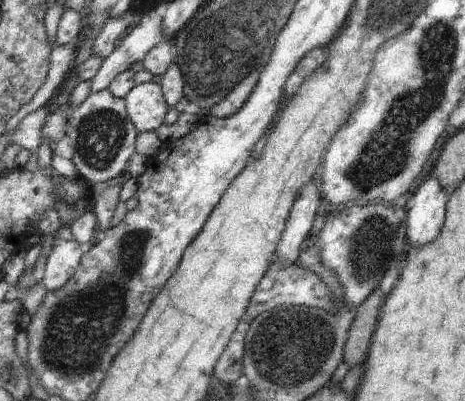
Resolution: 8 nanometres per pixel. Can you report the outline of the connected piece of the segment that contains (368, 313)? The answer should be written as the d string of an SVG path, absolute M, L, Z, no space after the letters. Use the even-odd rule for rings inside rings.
M371 291L365 301L358 305L355 310L353 321L351 322L347 339L343 344L343 363L349 368L355 365L363 365L371 333L375 329L375 317L379 313L379 297L381 292Z

